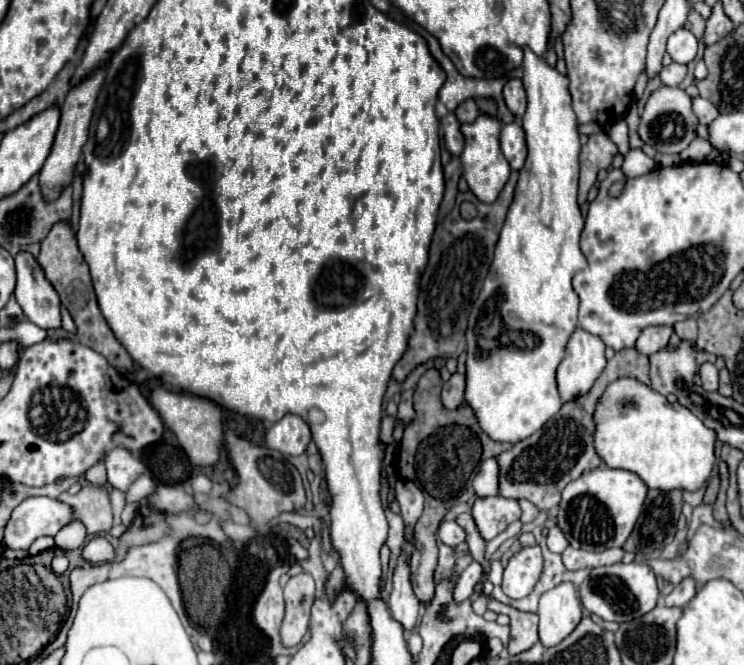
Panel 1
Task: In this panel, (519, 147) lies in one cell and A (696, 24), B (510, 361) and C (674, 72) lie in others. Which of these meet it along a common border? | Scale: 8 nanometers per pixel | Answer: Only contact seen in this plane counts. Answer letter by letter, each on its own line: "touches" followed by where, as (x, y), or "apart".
A: apart
B: touches (526, 144)
C: apart

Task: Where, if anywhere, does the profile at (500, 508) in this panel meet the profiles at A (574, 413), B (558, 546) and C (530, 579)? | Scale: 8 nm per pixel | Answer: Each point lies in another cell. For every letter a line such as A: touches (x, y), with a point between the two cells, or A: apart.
A: touches (508, 497)
B: apart
C: apart

